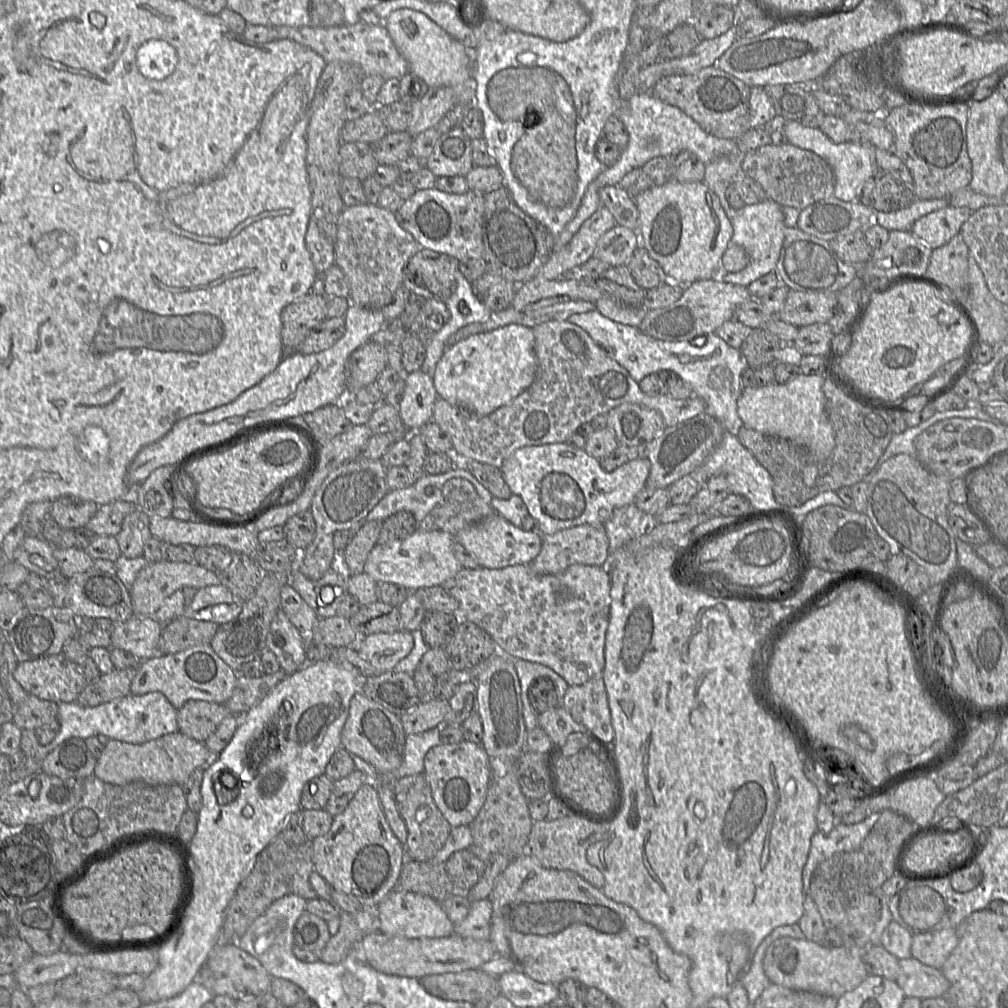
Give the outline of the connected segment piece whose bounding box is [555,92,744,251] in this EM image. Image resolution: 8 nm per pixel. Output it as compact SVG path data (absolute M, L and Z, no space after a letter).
M636 92L627 102L622 102L616 116L625 126L628 133L628 144L621 151L618 161L604 170L591 182L581 200L577 213L555 238L555 251L566 246L579 231L583 223L602 206L598 191L606 186L618 185L619 181L630 171L640 169L649 160L656 157L670 157L683 150L708 164L718 158L742 160L736 140L718 138L706 133L691 117L679 108L669 105L651 92Z

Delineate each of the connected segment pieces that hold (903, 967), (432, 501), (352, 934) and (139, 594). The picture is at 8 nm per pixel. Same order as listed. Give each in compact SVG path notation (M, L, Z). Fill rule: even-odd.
M913 957L900 959L899 965L900 975L896 982L907 997L916 997L919 999L943 997L947 992L949 981L941 969L927 966Z
M453 468L446 473L438 475L423 473L411 486L388 491L368 513L365 521L383 521L399 511L409 511L414 515L418 526L418 523L442 498L443 485L453 478L468 480L484 502L491 503L492 494L470 472L465 469Z
M340 911L340 925L337 933L332 935L321 951L319 959L330 964L343 961L365 933L348 912Z
M163 560L157 563L149 563L142 568L130 587L129 593L135 615L153 617L163 601L176 590L185 586L203 588L220 583L218 573L208 570L196 562Z

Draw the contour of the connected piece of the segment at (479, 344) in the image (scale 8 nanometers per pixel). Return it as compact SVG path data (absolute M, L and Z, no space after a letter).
M510 324L448 345L435 366L432 379L439 398L476 415L486 416L528 389L536 371L533 329Z

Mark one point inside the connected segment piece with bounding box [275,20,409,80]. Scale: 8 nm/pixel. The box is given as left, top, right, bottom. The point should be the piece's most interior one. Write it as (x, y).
(369, 46)

